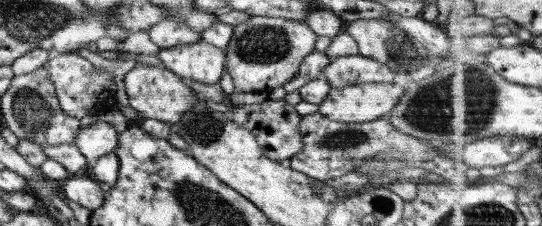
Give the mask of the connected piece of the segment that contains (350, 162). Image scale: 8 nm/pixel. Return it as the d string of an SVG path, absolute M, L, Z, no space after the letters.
M318 111L301 116L299 132L302 134L304 148L286 163L292 170L324 183L329 179L334 180L348 174L354 166L360 166L366 160L384 154L384 151L390 151L390 147L404 153L412 167L428 169L433 178L438 180L438 177L444 175L444 183L458 183L464 179L468 181L468 173L472 169L466 160L458 162L456 159L440 155L438 147L441 145L438 143L397 130L388 117L364 123L340 123L328 119Z

